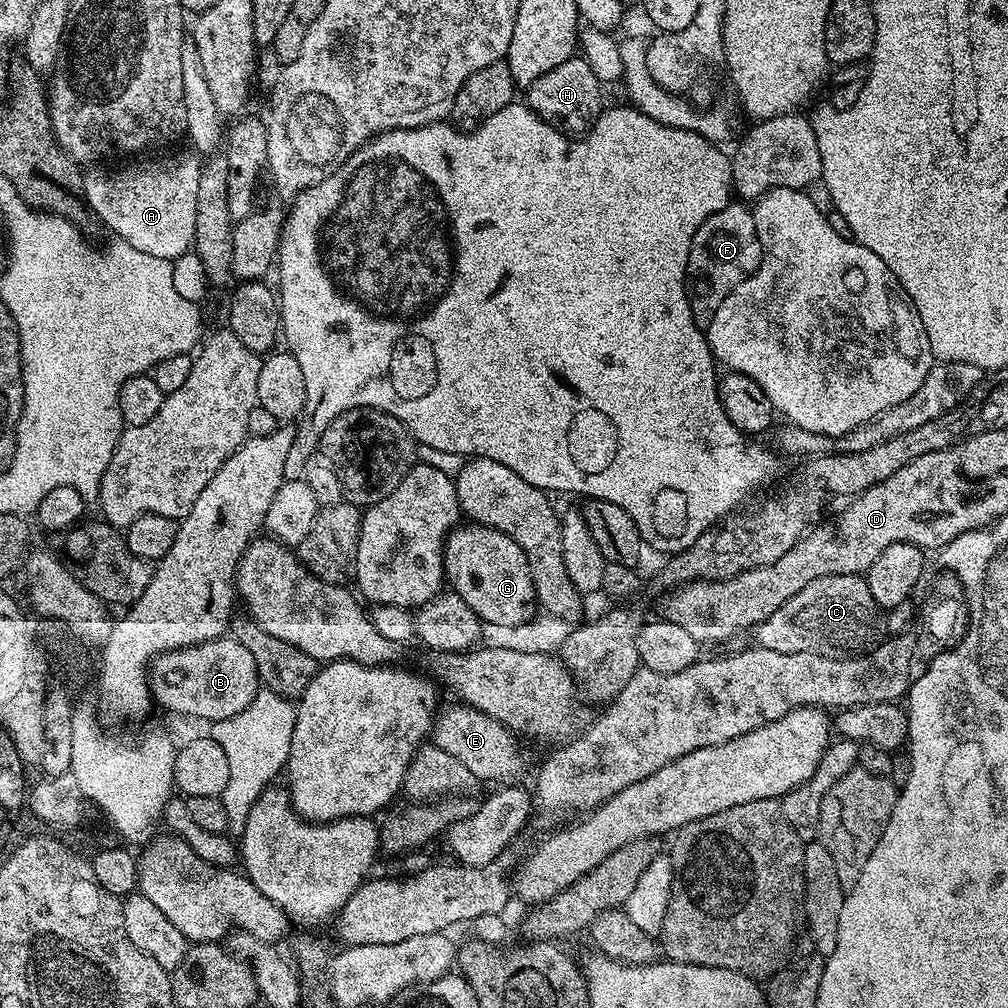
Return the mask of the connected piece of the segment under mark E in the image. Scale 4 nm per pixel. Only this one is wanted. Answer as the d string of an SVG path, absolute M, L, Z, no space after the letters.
M452 702L449 708L439 709L438 715L435 717L434 723L430 728L431 743L437 744L442 750L446 750L446 754L450 754L453 758L458 758L458 762L462 762L462 766L466 766L466 770L470 770L470 774L476 776L477 781L484 780L504 780L500 782L512 782L516 775L520 772L520 756L516 753L516 740L512 729L500 724L494 718L490 718L490 714L482 714L482 710L471 708L469 704L463 702Z

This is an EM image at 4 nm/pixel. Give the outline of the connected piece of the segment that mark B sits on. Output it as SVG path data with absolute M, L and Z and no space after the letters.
M221 638L195 644L189 648L179 648L173 652L163 652L151 661L148 670L148 686L152 689L152 699L168 712L177 712L180 716L193 716L196 720L215 722L242 714L250 702L254 702L257 692L261 691L260 675L250 650L234 638Z

